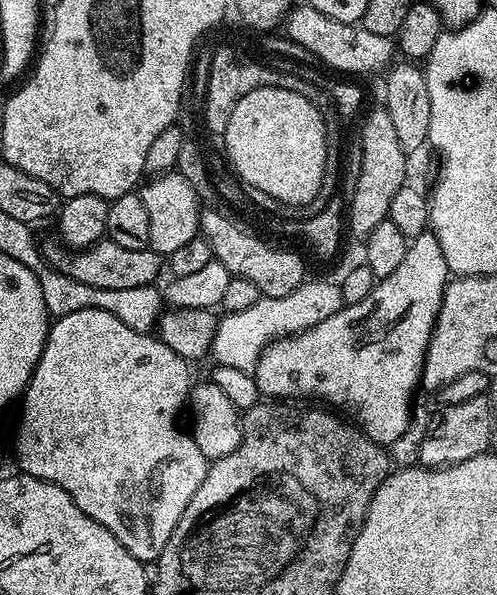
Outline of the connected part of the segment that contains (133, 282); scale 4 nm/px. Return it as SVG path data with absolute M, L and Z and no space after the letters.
M108 236L95 244L91 244L86 250L76 251L70 262L70 251L64 245L56 245L44 247L43 253L46 262L53 269L64 274L70 274L75 280L79 280L83 284L91 284L93 288L143 288L144 286L152 286L158 281L156 278L160 276L161 268L163 272L162 255L151 249L123 248L112 242Z

